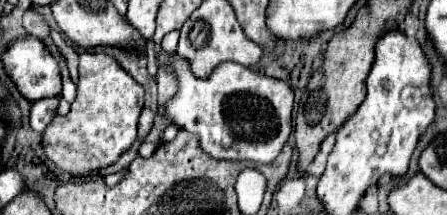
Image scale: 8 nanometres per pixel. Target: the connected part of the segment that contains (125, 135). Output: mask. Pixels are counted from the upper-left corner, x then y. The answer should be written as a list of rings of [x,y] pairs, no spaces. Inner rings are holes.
[[[89,52],[79,54],[77,98],[71,104],[67,118],[53,118],[47,126],[43,134],[43,152],[55,166],[79,178],[97,174],[97,168],[113,164],[117,156],[137,140],[137,120],[143,108],[143,96],[143,86],[137,84],[111,56]]]

